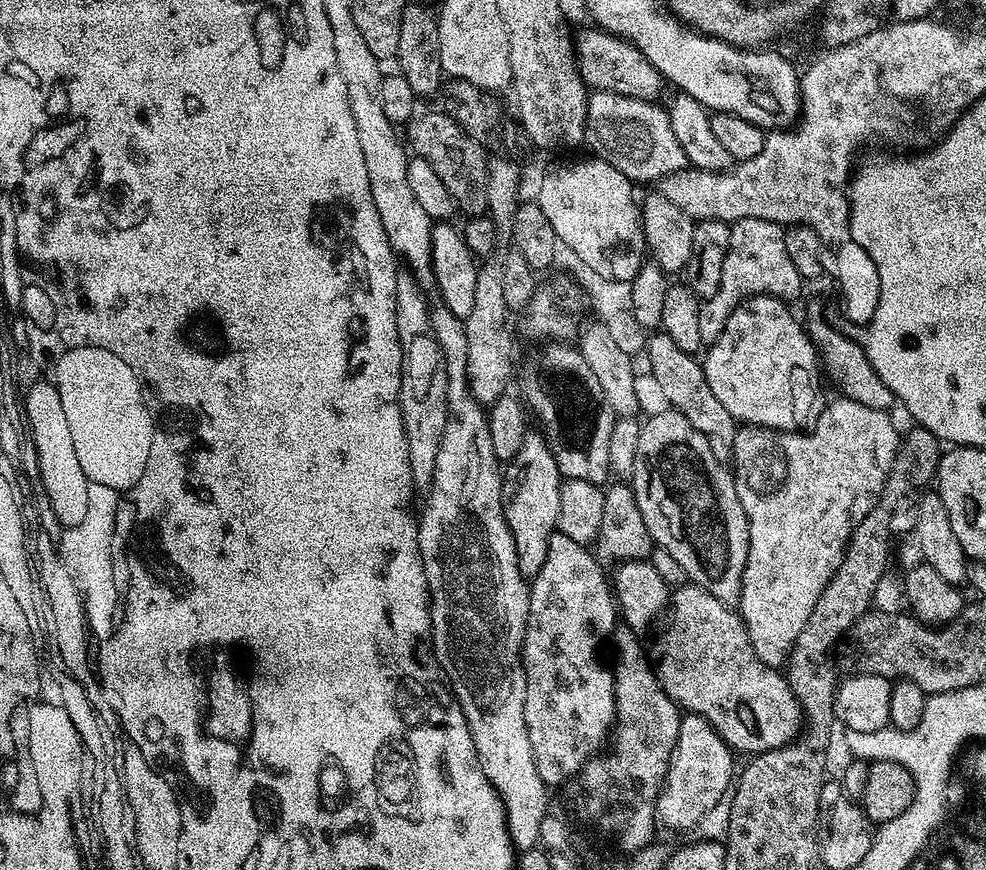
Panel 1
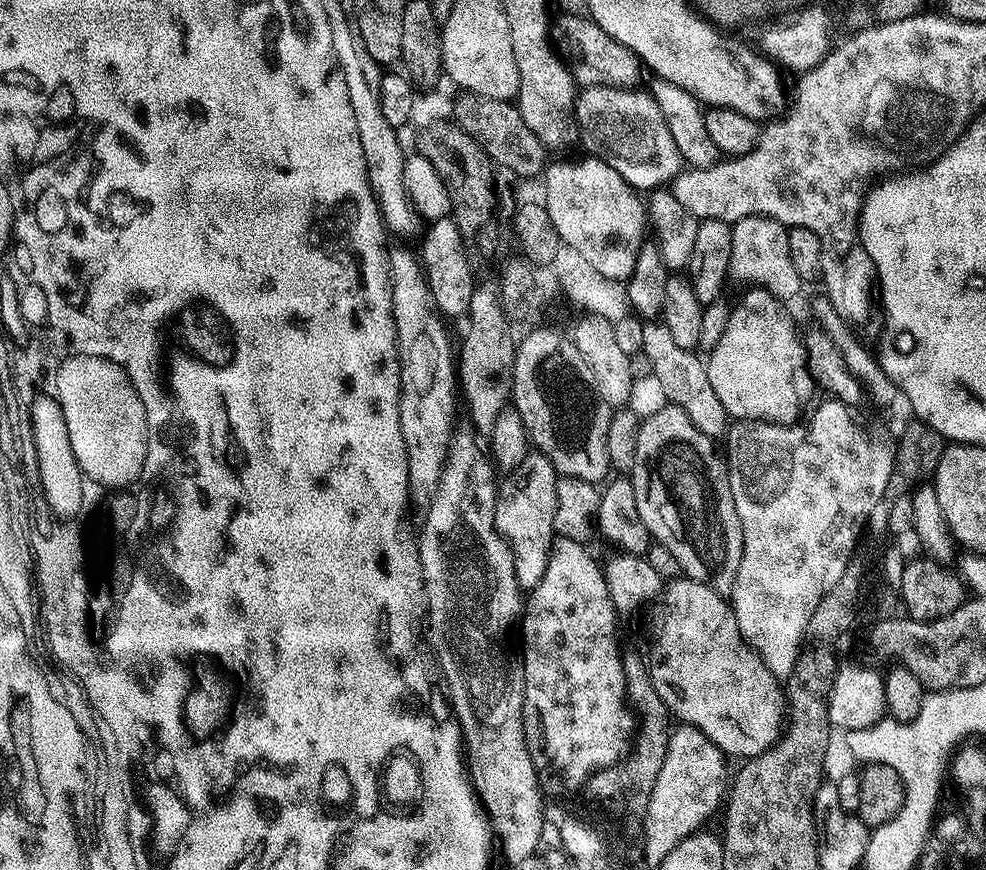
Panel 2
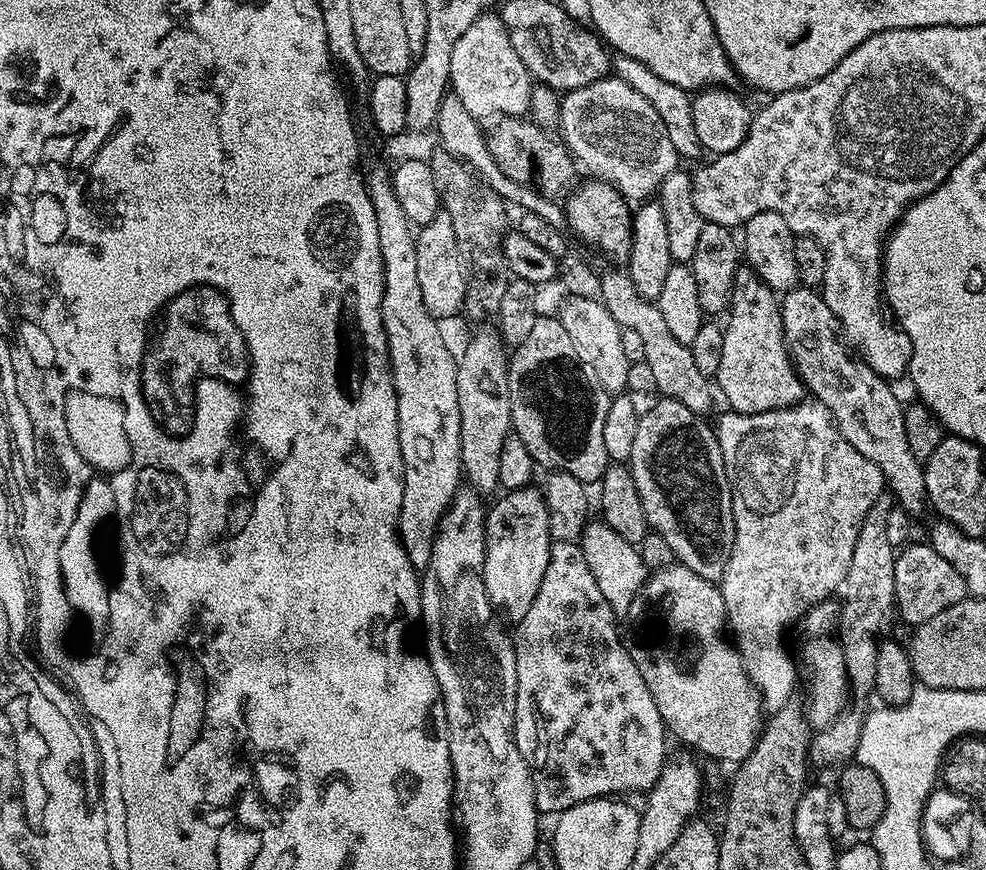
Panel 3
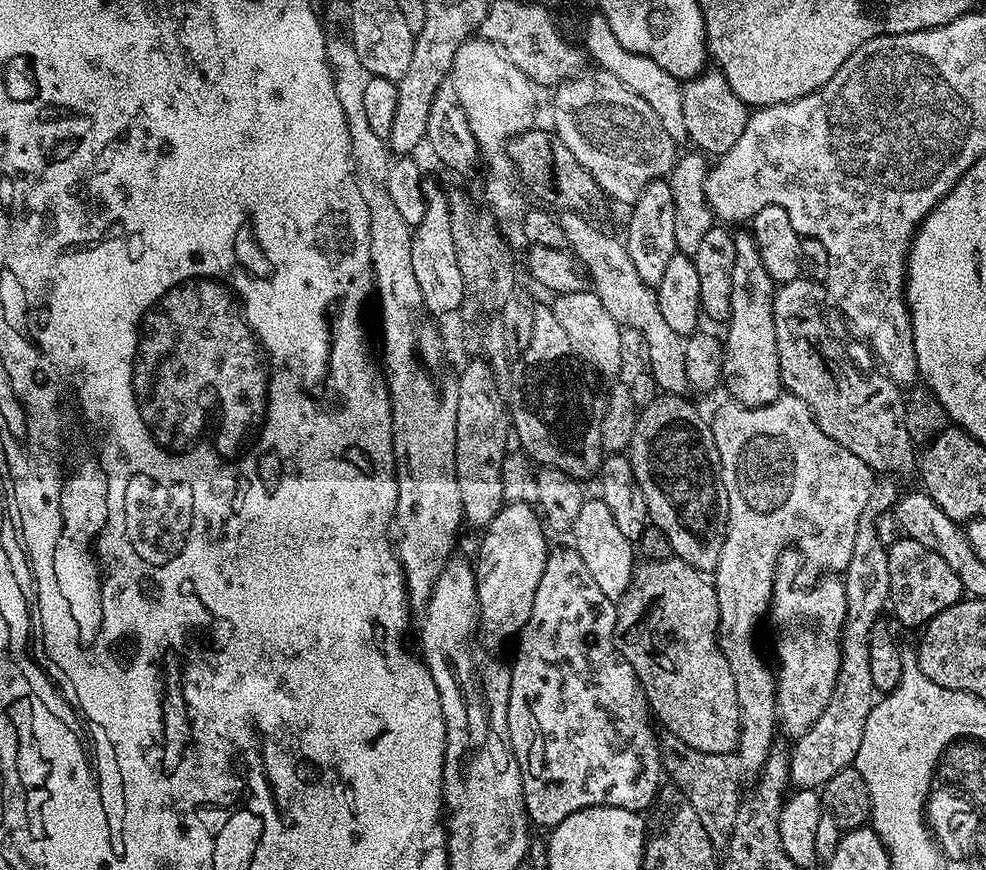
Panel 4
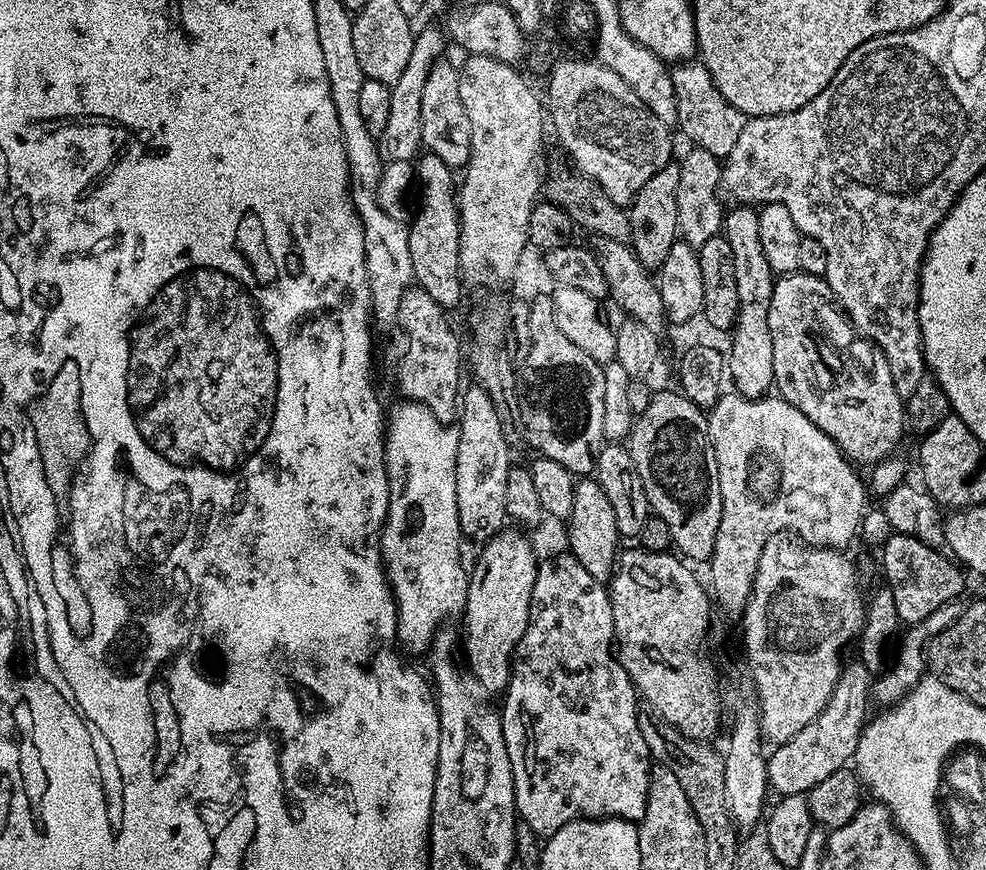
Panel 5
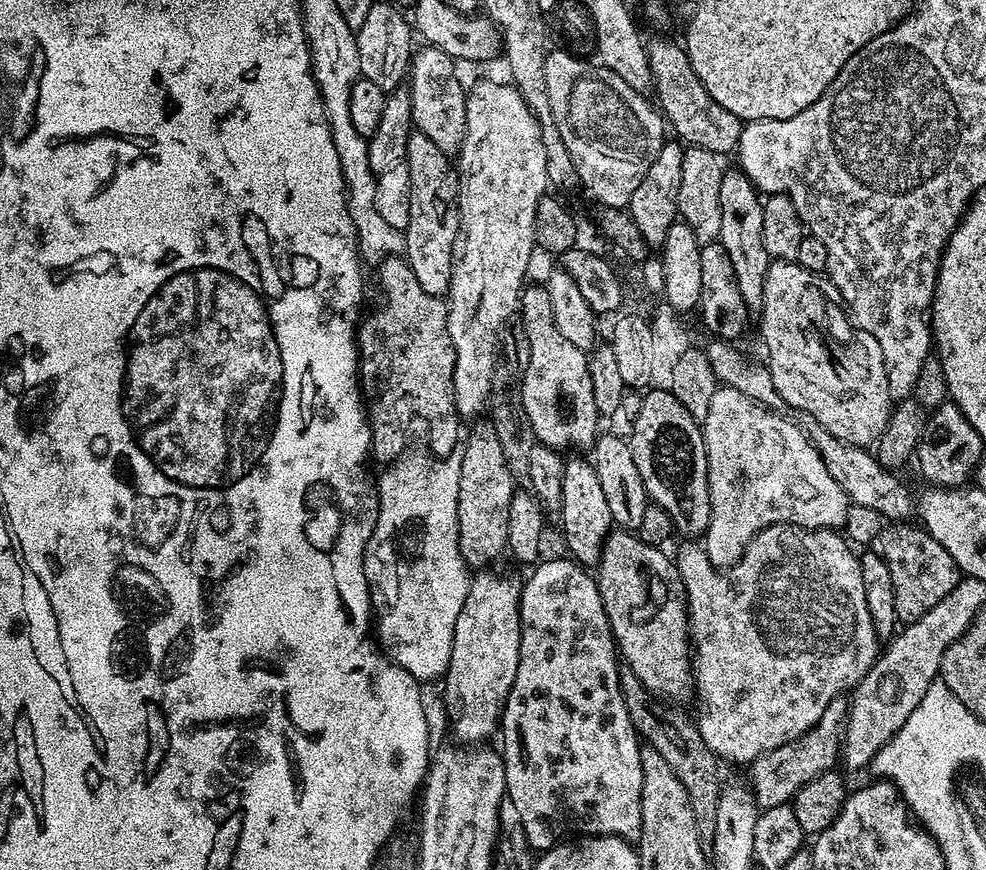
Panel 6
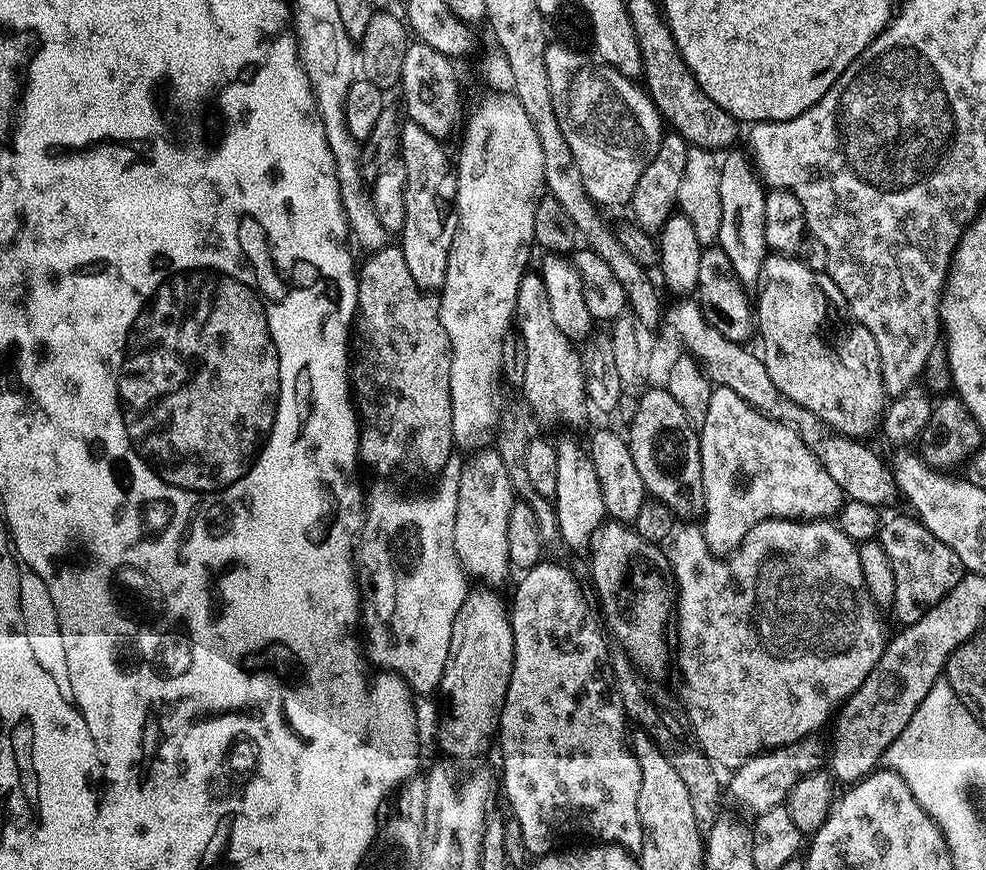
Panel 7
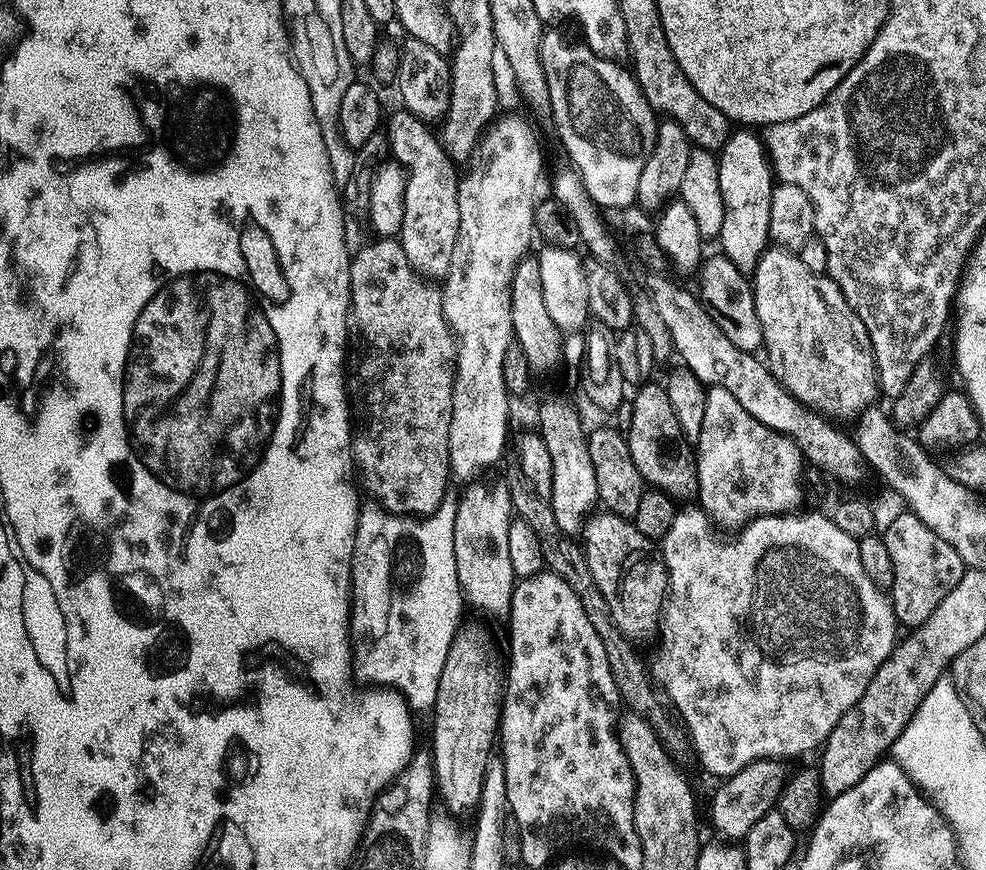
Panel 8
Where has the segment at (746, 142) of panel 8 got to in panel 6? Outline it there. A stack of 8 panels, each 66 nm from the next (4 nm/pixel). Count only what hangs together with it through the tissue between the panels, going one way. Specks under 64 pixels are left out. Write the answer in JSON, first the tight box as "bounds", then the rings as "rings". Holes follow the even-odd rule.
{"bounds":[718,171,770,314],"rings":[[[729,171],[722,178],[722,230],[720,231],[720,238],[718,243],[726,246],[726,254],[730,254],[730,263],[734,265],[734,278],[738,278],[738,290],[742,290],[742,302],[748,307],[749,313],[759,314],[762,310],[762,286],[766,286],[766,270],[770,263],[768,255],[766,254],[766,246],[762,246],[762,210],[764,209],[764,200],[761,193],[757,192],[756,187],[747,180],[739,171]]]}

